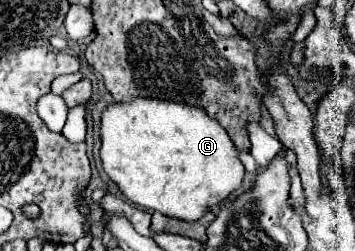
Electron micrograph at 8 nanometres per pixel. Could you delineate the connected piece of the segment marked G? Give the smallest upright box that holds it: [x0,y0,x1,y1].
[101,97,243,221]

